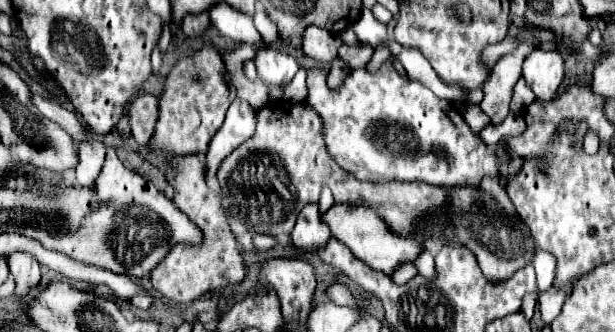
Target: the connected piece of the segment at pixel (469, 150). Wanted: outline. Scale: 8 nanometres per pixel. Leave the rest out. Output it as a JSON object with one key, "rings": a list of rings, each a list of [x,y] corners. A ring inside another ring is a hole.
{"rings":[[[389,57],[375,73],[367,69],[347,71],[343,83],[337,89],[327,85],[327,71],[315,67],[307,71],[307,99],[309,107],[323,119],[323,139],[333,161],[359,181],[385,183],[391,179],[399,181],[423,181],[429,185],[479,185],[483,175],[499,177],[497,159],[493,151],[479,141],[463,117],[453,111],[453,105],[437,99],[433,91],[417,81],[411,81],[403,65]],[[381,121],[405,123],[415,129],[417,151],[411,155],[395,155],[389,147],[375,147],[371,143],[371,131],[381,127]],[[439,145],[451,145],[451,165],[441,161]]]}

